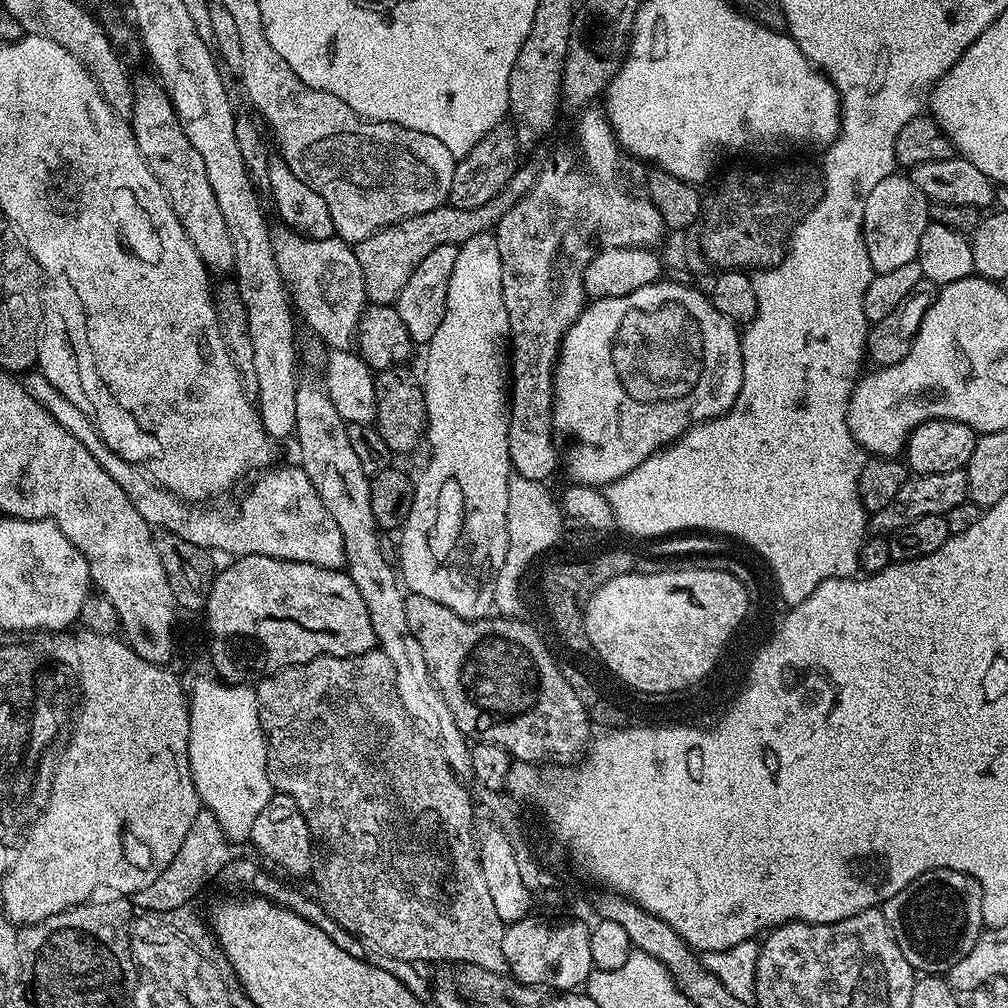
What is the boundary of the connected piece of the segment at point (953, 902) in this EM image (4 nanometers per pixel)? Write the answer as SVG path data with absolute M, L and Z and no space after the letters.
M935 868L932 872L922 873L885 902L882 911L906 962L910 962L910 966L920 974L948 973L958 962L962 962L962 958L966 958L966 954L970 954L970 950L974 950L982 938L982 886L974 877L958 870Z

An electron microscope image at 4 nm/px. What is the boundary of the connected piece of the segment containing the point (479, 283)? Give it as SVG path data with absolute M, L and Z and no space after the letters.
M491 231L483 232L482 234L474 234L474 238L466 238L464 244L458 247L458 258L454 261L454 274L450 274L450 286L446 290L446 314L442 318L442 326L438 326L438 334L434 334L434 338L428 341L426 345L426 351L428 351L428 357L424 360L424 380L422 376L422 387L424 390L424 405L428 411L428 422L426 425L426 444L432 447L432 453L428 456L428 465L424 468L424 473L421 474L420 480L415 481L414 487L416 493L414 494L414 502L410 506L410 514L406 518L403 528L399 529L398 536L400 536L400 566L398 564L398 576L402 581L403 587L407 589L409 593L425 596L430 598L434 602L442 602L442 606L446 606L450 610L454 610L454 614L458 614L463 620L482 620L485 619L493 611L495 602L495 584L497 569L503 566L503 560L506 558L507 552L507 500L508 492L510 487L510 481L514 476L514 469L512 466L512 459L510 458L510 446L508 445L508 417L510 415L510 344L506 337L509 335L508 330L508 315L506 314L506 302L502 298L502 258L498 254L498 242L496 241L495 235Z

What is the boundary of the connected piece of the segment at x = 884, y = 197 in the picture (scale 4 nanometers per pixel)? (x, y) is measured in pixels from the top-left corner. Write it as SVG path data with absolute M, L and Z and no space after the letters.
M904 174L882 178L882 182L870 190L870 198L866 198L864 241L873 273L898 270L898 266L913 263L919 254L923 231L930 223L930 202L907 175L900 175Z

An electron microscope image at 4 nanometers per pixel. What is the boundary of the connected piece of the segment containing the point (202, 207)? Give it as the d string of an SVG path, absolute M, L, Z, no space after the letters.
M155 79L152 80L144 80L140 85L137 83L134 88L130 123L138 142L138 150L150 166L154 178L168 195L178 222L182 222L182 230L186 230L194 250L198 250L209 273L231 273L234 269L234 246L228 237L226 218L222 218L218 198L214 198L214 190L210 190L206 166L198 155L198 150L190 146L167 92Z

